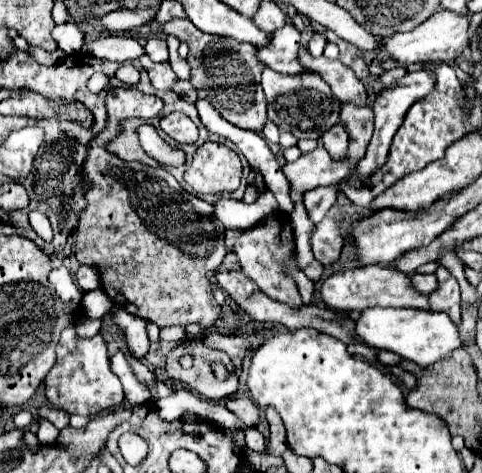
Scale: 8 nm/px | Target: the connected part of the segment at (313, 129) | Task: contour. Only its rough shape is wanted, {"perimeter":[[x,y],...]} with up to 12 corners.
{"perimeter":[[263,69],[267,115],[297,139],[321,139],[341,103],[317,73]]}

